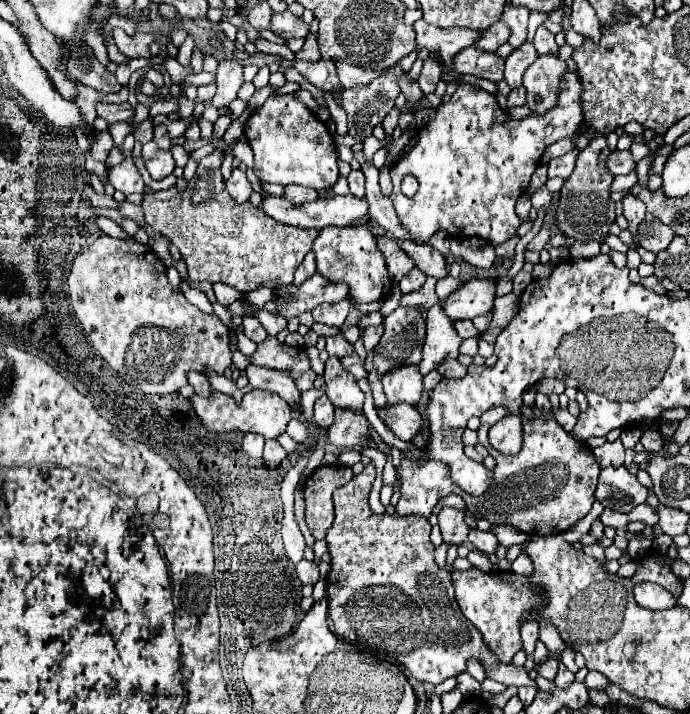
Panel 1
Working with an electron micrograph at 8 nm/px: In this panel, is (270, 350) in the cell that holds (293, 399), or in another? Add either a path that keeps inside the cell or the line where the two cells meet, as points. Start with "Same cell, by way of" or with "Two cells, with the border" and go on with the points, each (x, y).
Two cells, with the border (251, 363), (288, 372), (294, 384), (297, 385), (298, 390), (301, 391)

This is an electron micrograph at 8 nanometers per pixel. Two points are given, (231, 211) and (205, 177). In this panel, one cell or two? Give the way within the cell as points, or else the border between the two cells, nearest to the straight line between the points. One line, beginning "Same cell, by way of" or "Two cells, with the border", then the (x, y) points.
Same cell, by way of (224, 202), (217, 196)

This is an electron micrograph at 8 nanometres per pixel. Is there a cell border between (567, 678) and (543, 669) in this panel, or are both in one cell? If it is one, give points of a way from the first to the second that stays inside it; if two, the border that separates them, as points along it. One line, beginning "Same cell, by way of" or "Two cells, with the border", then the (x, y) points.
Two cells, with the border (553, 681), (556, 679), (559, 670), (559, 662), (557, 657)

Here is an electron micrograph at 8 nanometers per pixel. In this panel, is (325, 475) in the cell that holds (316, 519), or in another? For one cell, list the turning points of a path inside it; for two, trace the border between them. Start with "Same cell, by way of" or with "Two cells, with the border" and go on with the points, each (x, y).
Same cell, by way of (323, 497)

